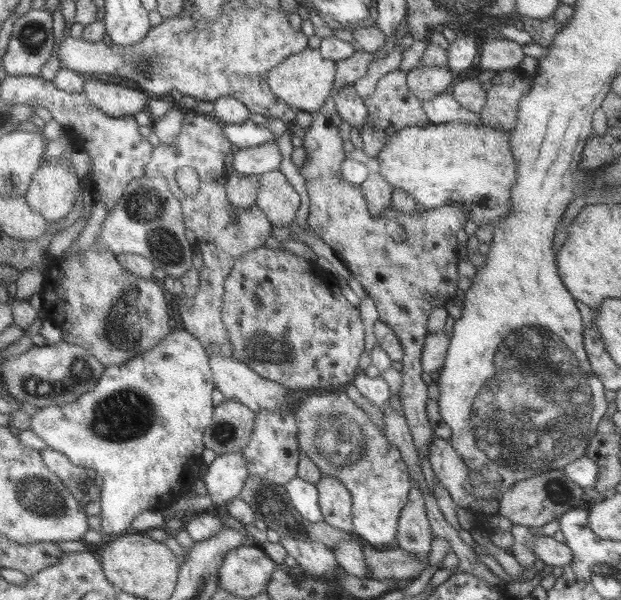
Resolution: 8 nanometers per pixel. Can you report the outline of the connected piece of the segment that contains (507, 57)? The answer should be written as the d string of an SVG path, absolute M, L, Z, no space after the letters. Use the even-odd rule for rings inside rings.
M507 38L487 40L481 48L481 69L505 71L518 68L524 57L521 47L521 44Z

